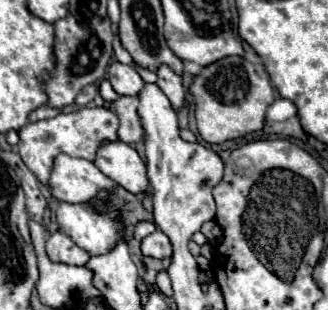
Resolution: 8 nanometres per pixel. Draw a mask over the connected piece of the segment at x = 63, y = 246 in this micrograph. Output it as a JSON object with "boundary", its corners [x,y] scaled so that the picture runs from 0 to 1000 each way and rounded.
{"boundary":[[[180,742],[149,761],[137,787],[137,813],[162,845],[192,845],[192,852],[253,858],[271,839],[271,819]]]}

